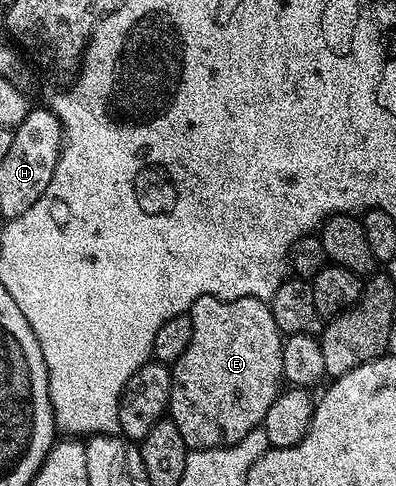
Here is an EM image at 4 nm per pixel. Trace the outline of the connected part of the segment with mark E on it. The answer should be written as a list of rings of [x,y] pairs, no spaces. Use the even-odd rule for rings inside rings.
[[[209,294],[193,302],[188,313],[192,320],[192,340],[184,356],[172,364],[168,418],[180,428],[180,436],[184,436],[184,444],[190,450],[218,450],[221,446],[244,440],[248,432],[259,429],[265,414],[284,390],[284,335],[269,305],[260,298],[237,298],[225,302]]]

